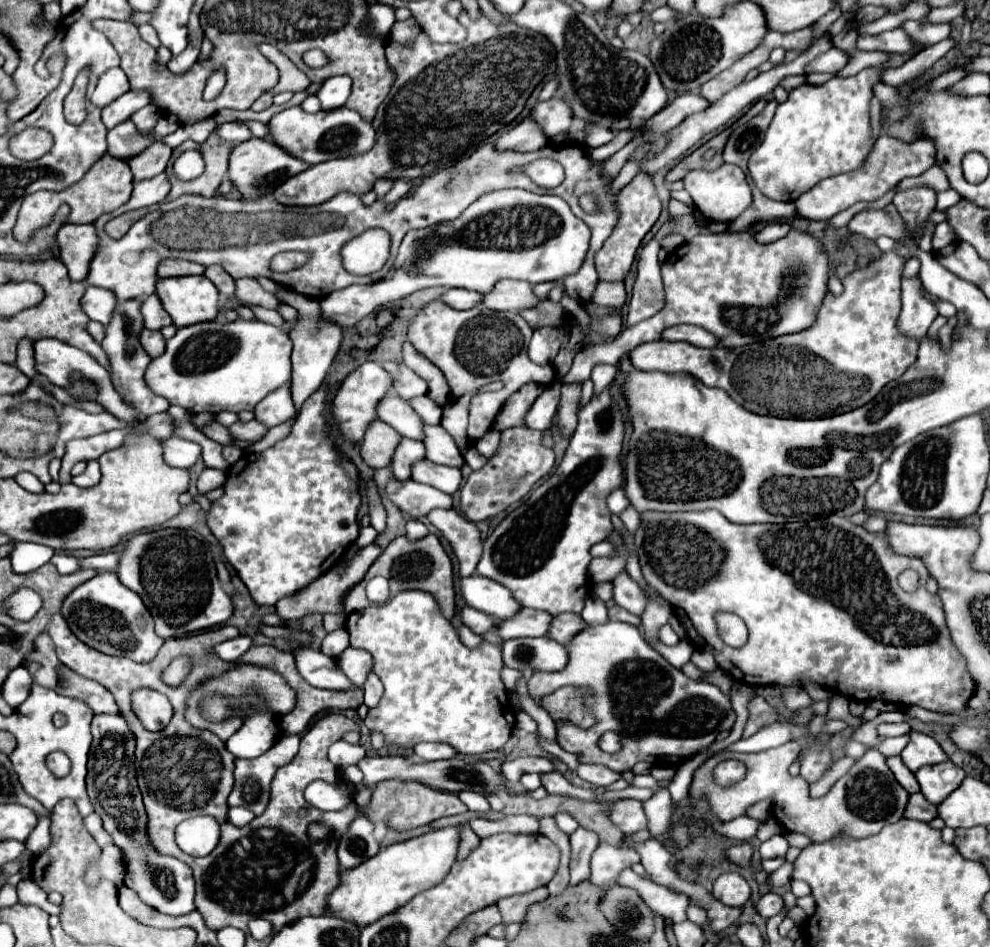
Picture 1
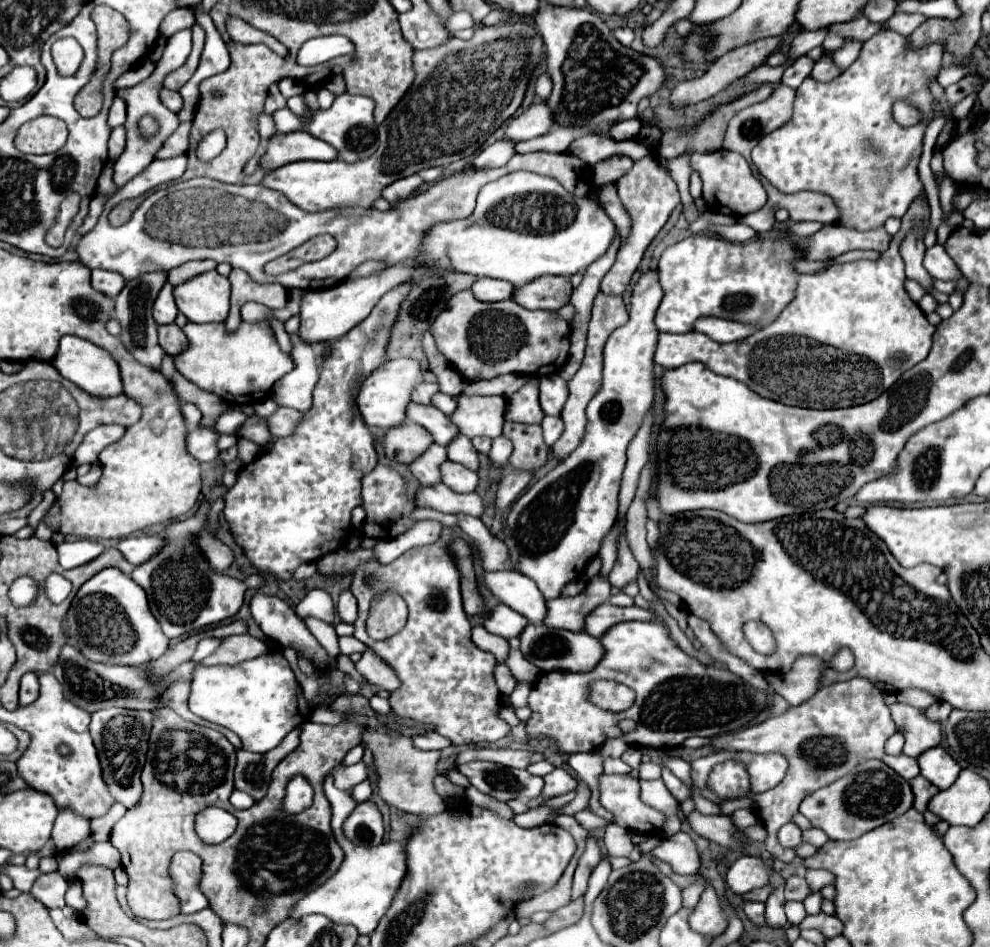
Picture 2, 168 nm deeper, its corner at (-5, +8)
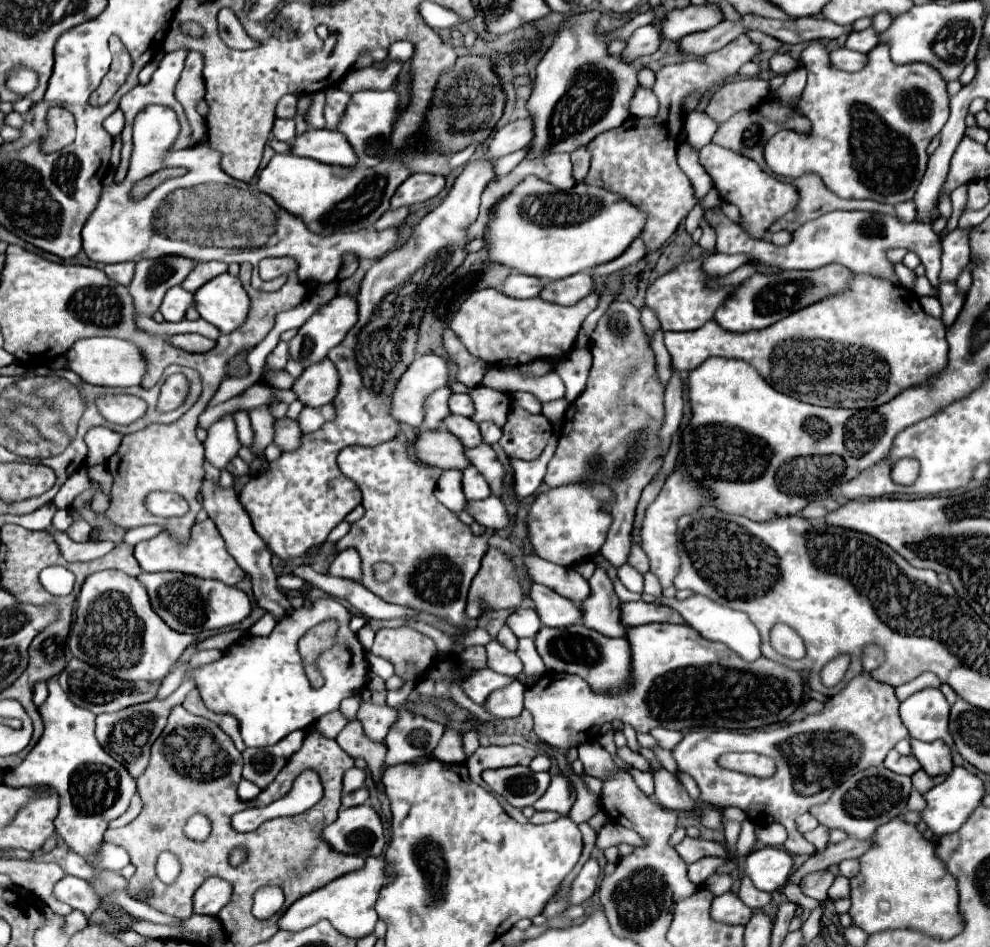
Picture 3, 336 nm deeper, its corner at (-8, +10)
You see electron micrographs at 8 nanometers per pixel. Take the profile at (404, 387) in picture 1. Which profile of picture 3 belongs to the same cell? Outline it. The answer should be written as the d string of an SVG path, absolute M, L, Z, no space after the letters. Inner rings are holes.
M442 387L442 389L434 391L428 397L428 401L426 401L426 419L424 419L426 429L430 429L430 431L442 429L446 415L450 415L450 409L448 409L450 395L452 395L452 391L448 387Z

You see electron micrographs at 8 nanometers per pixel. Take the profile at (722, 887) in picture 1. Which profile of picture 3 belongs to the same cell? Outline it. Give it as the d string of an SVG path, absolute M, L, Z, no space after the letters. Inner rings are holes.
M762 847L748 855L744 873L758 889L772 893L788 881L792 867L794 859L784 847Z

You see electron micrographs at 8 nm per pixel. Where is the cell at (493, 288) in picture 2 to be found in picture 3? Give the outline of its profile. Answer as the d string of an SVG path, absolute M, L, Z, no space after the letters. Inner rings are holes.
M514 273L514 275L510 275L510 279L504 281L504 285L500 289L502 289L502 293L506 293L510 297L530 299L530 297L538 297L542 293L544 285L546 285L546 281L542 281L542 279Z

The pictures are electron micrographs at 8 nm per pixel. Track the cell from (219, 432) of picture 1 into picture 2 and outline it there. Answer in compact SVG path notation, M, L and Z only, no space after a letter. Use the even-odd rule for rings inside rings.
M253 415L253 417L249 417L249 419L245 421L243 429L239 429L237 439L249 439L249 441L253 441L253 443L257 443L257 445L263 447L263 445L267 445L273 437L271 437L271 433L269 433L269 429L267 429L265 419Z

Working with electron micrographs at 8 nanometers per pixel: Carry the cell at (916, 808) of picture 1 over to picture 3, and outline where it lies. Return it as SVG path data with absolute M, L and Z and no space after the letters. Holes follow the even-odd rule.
M922 769L912 775L912 783L914 783L914 787L916 787L920 793L926 793L926 791L928 791L930 787L934 787L938 781L940 781L940 777L930 777L930 775L926 775Z

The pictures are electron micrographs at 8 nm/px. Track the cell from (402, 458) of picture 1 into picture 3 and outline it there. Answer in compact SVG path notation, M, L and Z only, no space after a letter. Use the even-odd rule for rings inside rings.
M444 471L438 479L436 497L442 505L446 505L452 513L462 513L468 505L464 491L462 491L462 471Z

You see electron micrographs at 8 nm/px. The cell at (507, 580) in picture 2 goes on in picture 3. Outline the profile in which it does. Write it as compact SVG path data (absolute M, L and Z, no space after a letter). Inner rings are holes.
M534 583L530 589L530 597L536 603L536 613L540 615L542 623L548 627L570 627L582 621L580 605L558 595L546 585Z

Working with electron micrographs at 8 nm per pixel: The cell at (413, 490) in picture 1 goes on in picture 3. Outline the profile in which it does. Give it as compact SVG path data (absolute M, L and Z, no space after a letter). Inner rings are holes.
M488 497L488 499L482 499L482 501L470 501L466 511L484 527L492 529L492 531L498 531L498 529L504 529L510 525L510 515L502 503L502 499L498 497Z

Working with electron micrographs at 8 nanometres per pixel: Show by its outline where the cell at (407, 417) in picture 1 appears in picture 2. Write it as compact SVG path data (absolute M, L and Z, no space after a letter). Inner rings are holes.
M411 401L407 405L407 419L425 427L431 433L433 441L439 445L447 445L459 433L459 429L449 421L449 417L433 405L415 405Z

